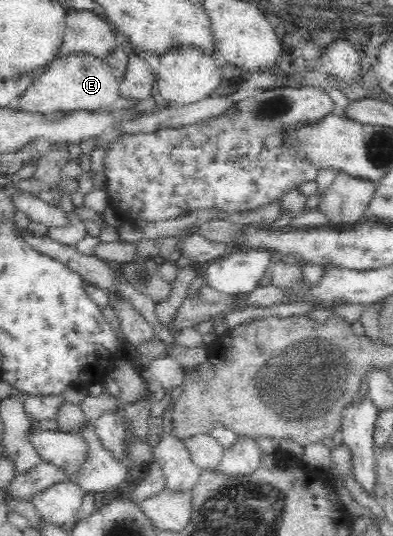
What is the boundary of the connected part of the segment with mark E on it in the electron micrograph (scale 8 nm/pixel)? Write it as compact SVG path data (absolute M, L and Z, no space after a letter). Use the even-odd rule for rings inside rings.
M78 53L58 58L49 69L38 74L20 98L23 113L48 116L54 114L106 113L110 114L114 102L120 99L120 80L113 73L107 59Z

